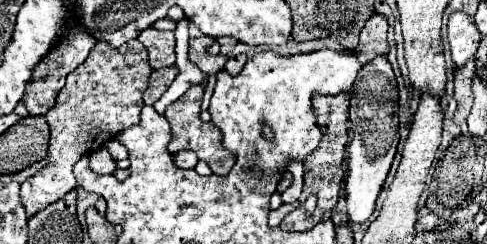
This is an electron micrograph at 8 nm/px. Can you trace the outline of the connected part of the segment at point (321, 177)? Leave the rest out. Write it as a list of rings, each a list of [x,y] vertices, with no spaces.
[[[342,93],[342,95],[334,95],[334,97],[320,97],[316,95],[312,99],[312,105],[314,105],[314,113],[318,117],[318,125],[322,127],[324,131],[324,137],[318,145],[318,149],[314,153],[308,155],[308,159],[304,161],[304,189],[302,189],[302,195],[300,195],[300,201],[304,201],[308,195],[316,195],[318,197],[318,205],[316,205],[316,211],[312,213],[310,221],[310,227],[322,221],[322,217],[336,205],[338,201],[338,193],[340,193],[340,181],[344,179],[344,151],[348,147],[348,129],[346,129],[346,123],[348,123],[348,93]]]

